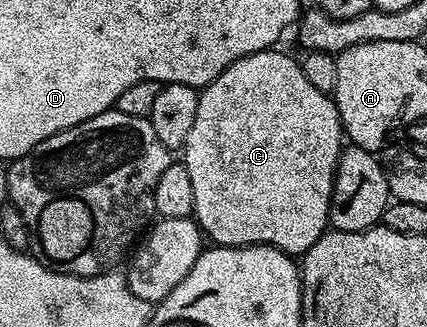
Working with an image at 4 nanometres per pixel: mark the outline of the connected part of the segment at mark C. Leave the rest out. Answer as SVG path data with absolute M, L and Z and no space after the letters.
M279 50L257 52L251 56L232 62L224 71L201 89L196 106L196 119L192 131L188 134L188 142L184 149L184 163L188 170L188 178L192 178L192 198L194 199L194 215L199 228L207 237L210 236L215 245L224 248L243 248L249 244L273 244L282 252L298 258L322 237L330 223L330 199L334 189L334 175L338 169L338 159L342 157L344 133L338 107L327 93L316 90L308 78L304 78L304 70L297 59L285 56Z

